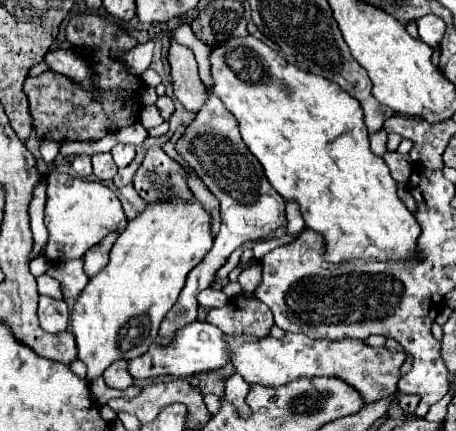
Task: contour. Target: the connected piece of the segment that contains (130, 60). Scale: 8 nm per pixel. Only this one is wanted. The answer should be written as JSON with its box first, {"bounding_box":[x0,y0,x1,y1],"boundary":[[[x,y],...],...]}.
{"bounding_box":[123,40,154,76],"boundary":[[[154,40],[138,44],[123,54],[123,61],[132,73],[140,76],[149,68],[153,58]]]}

